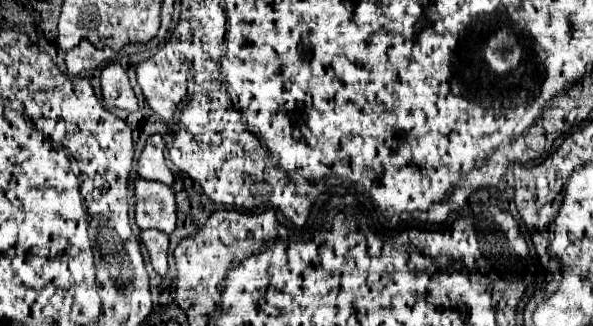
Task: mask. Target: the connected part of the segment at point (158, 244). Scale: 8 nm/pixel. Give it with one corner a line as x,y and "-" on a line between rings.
149,229
149,231
141,231
141,239
147,247
151,265
159,275
165,277
169,268
169,237
165,233
159,233
157,229

